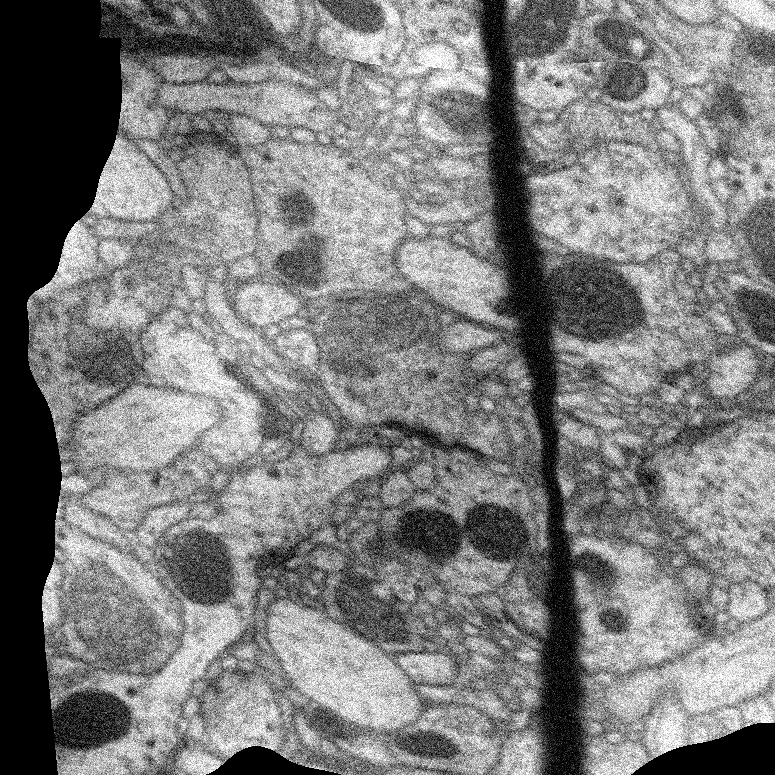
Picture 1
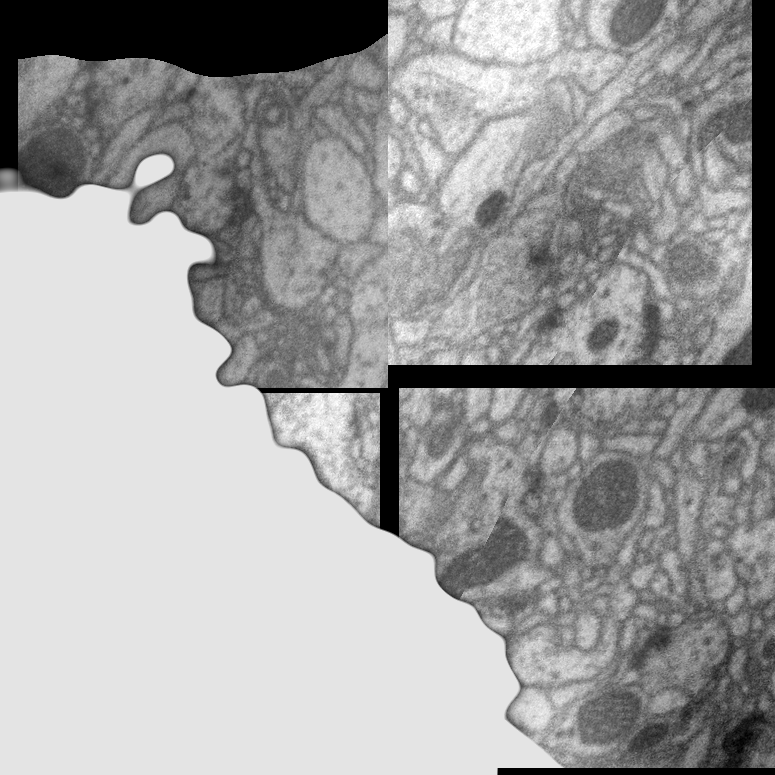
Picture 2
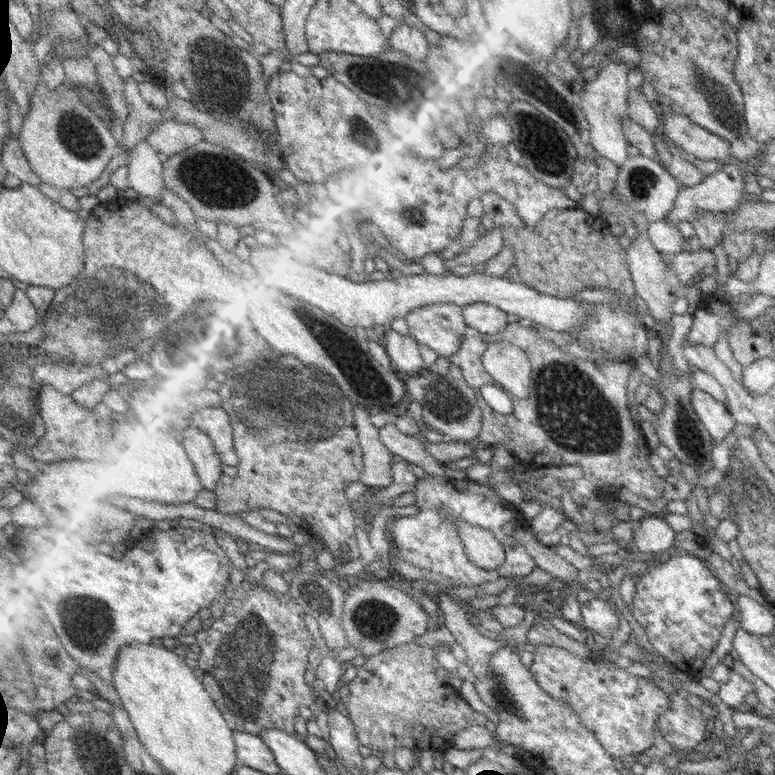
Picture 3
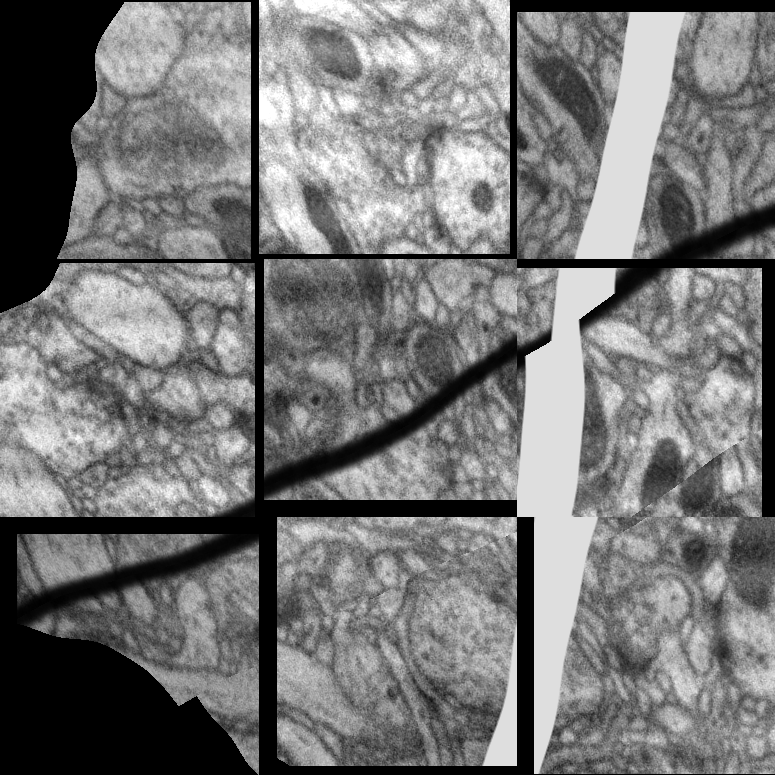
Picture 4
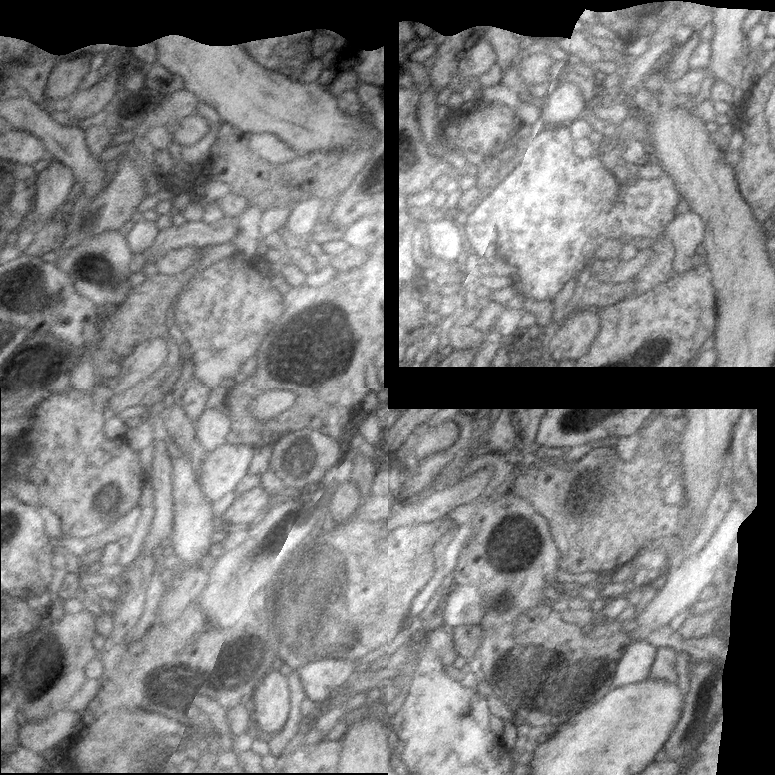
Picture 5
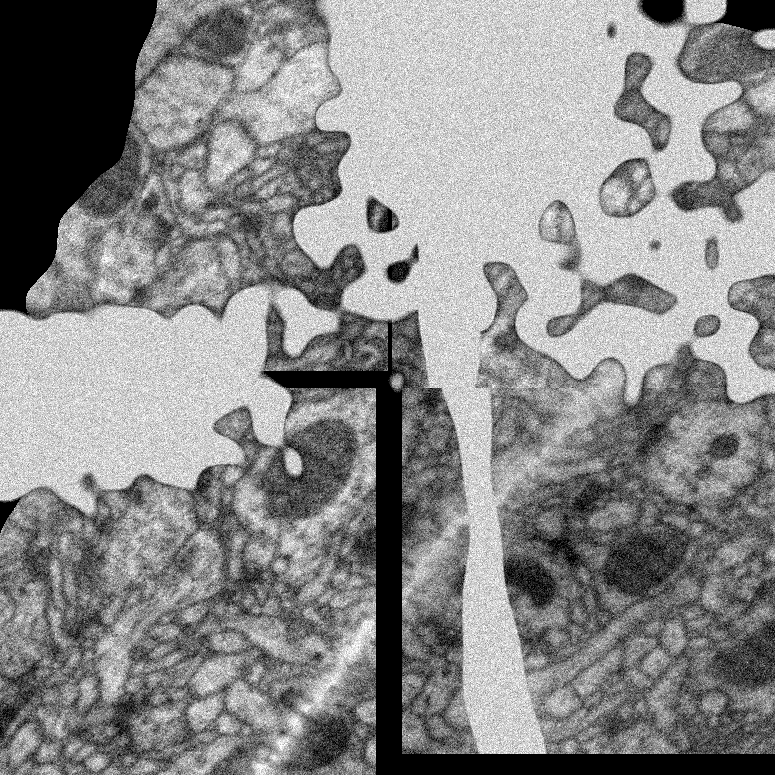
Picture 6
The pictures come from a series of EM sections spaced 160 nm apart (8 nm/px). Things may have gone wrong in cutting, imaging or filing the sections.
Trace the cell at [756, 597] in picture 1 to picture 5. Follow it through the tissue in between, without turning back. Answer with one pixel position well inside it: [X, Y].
[687, 231]

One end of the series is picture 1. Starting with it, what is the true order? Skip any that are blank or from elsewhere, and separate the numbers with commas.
1, 5, 3, 4, 2, 6

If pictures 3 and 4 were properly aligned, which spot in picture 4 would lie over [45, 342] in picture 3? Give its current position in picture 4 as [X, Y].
[100, 142]

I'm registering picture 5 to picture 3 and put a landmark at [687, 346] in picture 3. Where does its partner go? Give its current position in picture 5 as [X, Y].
[248, 228]

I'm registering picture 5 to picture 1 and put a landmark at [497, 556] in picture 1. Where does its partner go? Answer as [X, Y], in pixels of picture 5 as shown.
[545, 551]

